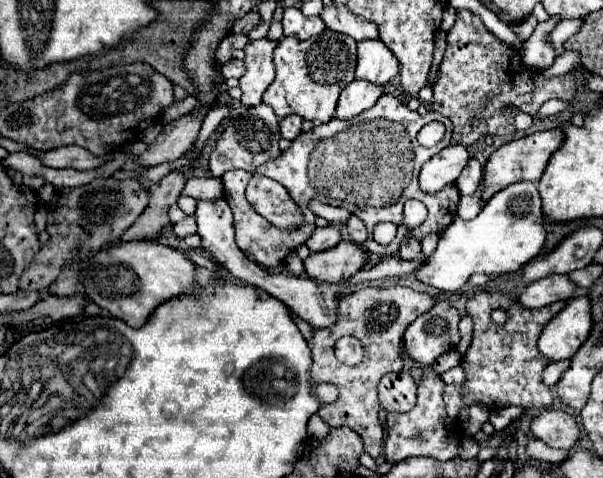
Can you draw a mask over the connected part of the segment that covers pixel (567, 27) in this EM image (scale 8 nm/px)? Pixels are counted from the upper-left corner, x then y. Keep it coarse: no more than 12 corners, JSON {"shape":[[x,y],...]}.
{"shape":[[566,19],[552,35],[556,53],[564,51],[564,41],[584,25],[584,19]]}

